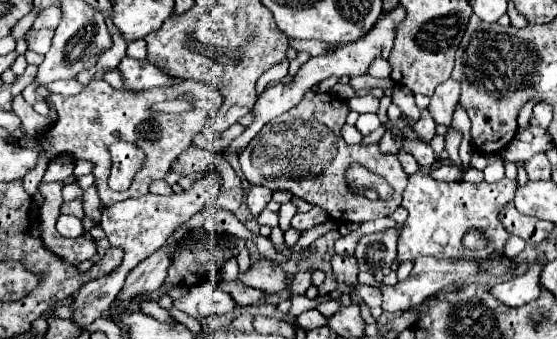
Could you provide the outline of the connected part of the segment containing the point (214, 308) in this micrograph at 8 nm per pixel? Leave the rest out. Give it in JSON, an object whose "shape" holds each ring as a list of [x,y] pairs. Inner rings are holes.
{"shape":[[[194,285],[190,287],[188,295],[174,301],[174,307],[188,313],[194,319],[206,319],[206,317],[222,317],[226,313],[232,313],[238,305],[234,303],[230,293],[210,289],[210,285]]]}

